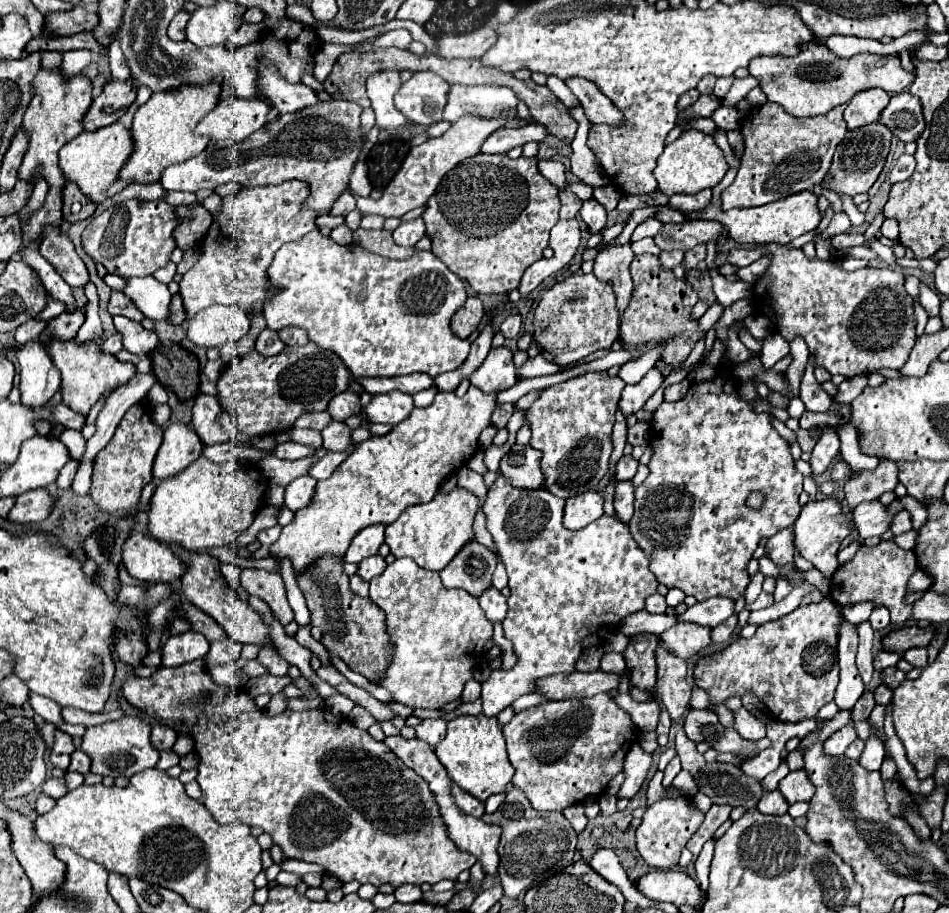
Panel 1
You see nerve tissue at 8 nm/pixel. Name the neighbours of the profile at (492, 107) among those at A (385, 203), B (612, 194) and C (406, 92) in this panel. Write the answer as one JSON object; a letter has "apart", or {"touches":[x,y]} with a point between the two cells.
{"A":{"touches":[484,117]},"B":"apart","C":{"touches":[446,101]}}

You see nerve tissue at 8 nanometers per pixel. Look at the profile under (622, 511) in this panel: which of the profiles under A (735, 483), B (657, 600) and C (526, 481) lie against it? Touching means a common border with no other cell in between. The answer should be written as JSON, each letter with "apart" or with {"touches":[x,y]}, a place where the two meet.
{"A":{"touches":[633,505]},"B":"apart","C":"apart"}

